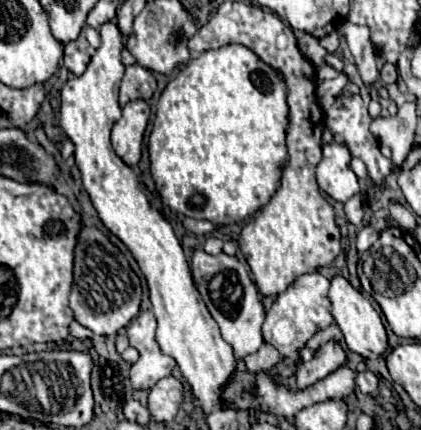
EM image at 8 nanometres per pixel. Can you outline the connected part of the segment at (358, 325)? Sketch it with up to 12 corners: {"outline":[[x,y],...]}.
{"outline":[[343,276],[331,278],[333,320],[367,358],[389,350],[371,302]]}

